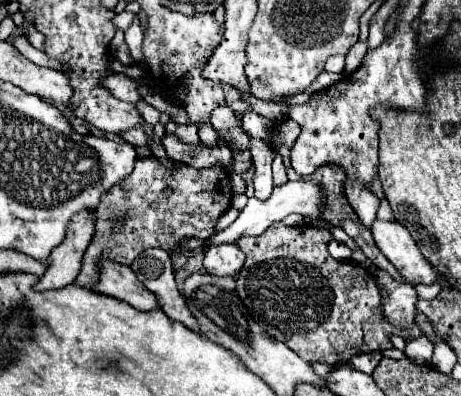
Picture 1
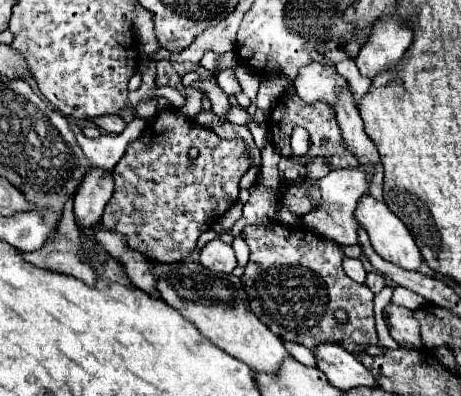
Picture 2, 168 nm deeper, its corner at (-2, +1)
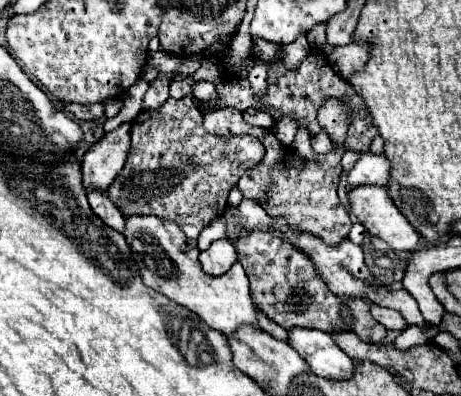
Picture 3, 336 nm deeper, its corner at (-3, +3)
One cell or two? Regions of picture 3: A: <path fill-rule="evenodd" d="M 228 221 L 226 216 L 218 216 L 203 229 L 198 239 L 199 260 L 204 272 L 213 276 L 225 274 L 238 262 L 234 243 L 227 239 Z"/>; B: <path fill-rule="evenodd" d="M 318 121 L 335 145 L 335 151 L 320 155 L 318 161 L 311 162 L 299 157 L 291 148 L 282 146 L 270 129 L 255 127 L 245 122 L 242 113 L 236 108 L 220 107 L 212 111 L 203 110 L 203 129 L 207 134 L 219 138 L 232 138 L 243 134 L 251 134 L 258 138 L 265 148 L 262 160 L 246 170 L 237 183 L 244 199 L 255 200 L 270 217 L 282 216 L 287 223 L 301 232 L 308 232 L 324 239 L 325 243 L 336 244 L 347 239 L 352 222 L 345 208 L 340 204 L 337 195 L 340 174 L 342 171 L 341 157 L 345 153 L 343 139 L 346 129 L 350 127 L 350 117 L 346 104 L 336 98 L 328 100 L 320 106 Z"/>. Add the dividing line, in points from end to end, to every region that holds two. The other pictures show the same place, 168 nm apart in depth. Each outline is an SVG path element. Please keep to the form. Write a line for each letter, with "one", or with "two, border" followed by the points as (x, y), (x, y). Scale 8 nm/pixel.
A: two, border (226, 238), (215, 239), (205, 249), (200, 251)
B: one

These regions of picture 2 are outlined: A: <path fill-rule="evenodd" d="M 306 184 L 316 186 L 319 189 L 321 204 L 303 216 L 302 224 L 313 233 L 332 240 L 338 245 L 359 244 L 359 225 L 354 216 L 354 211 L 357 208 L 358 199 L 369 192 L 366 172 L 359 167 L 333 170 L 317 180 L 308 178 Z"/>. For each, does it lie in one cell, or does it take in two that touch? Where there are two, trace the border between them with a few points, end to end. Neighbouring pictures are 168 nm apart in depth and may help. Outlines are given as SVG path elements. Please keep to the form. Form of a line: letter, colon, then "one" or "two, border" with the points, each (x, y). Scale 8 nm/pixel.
A: one

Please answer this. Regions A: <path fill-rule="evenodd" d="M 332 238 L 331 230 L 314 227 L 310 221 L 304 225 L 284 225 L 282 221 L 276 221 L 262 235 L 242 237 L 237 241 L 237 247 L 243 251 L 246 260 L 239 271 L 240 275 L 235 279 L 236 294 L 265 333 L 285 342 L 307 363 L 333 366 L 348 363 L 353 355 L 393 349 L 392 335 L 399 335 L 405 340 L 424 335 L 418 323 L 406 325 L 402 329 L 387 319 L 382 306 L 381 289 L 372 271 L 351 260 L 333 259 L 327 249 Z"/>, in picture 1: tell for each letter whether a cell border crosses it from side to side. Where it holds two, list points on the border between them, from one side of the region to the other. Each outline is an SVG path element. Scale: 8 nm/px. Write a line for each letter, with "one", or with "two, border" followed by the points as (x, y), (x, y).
A: one

